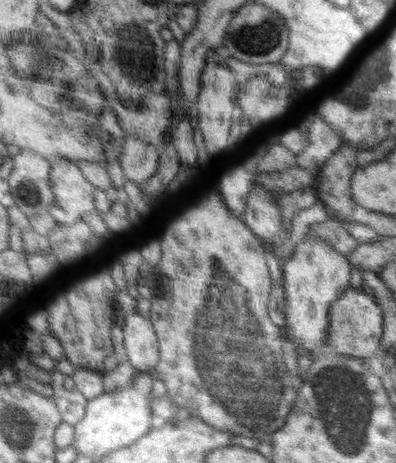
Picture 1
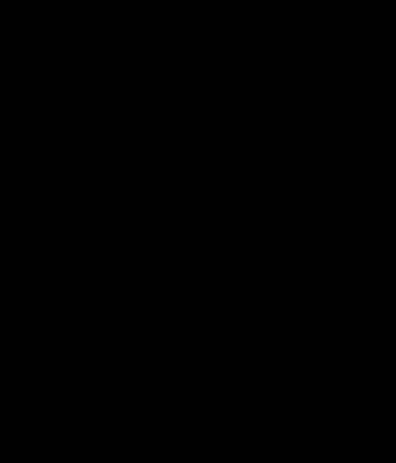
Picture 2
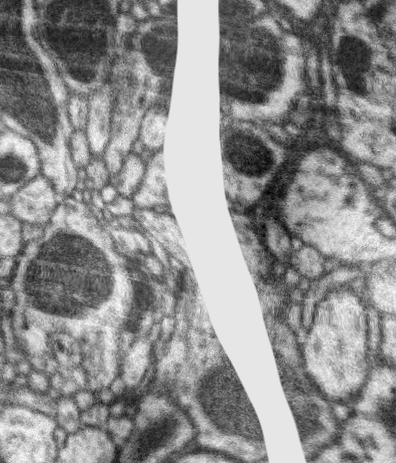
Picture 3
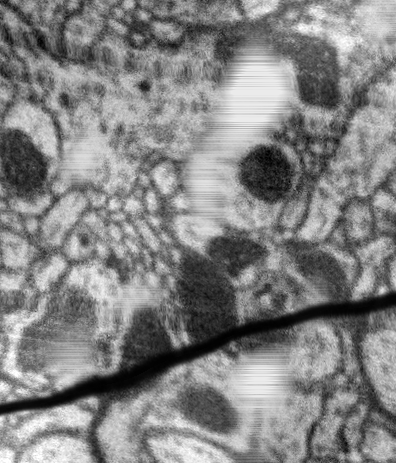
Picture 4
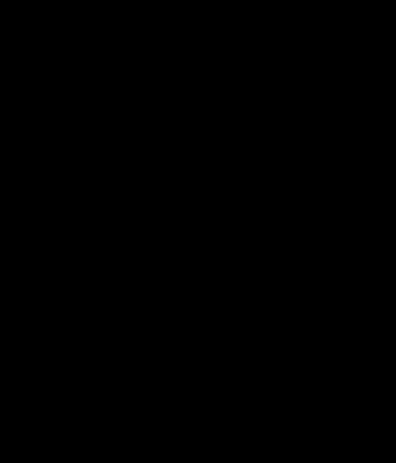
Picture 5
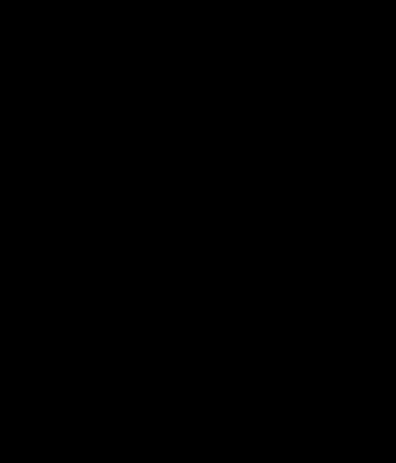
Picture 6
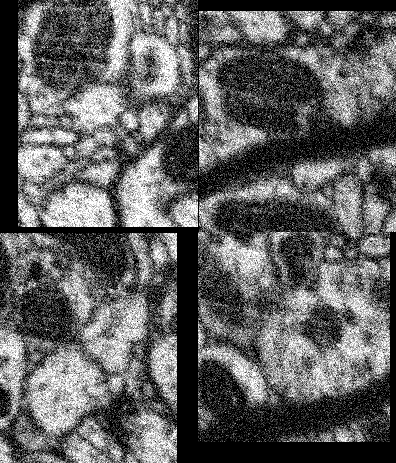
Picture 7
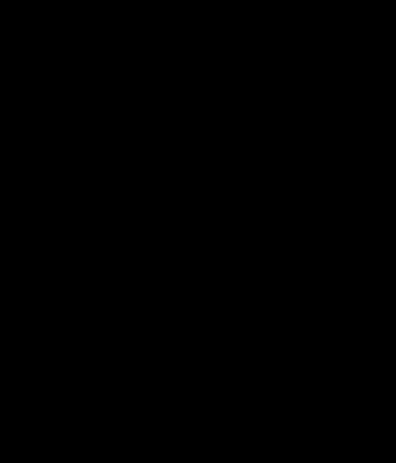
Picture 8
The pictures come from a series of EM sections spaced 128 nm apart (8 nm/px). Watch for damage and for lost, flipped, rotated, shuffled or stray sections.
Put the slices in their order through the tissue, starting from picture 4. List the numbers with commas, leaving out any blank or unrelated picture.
4, 7, 3, 1

